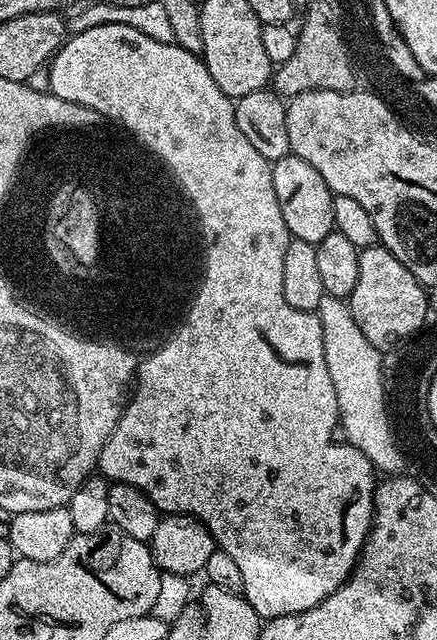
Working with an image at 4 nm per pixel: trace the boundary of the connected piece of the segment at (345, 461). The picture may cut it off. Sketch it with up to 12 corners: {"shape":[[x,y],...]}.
{"shape":[[178,43],[47,87],[165,153],[215,241],[100,474],[192,515],[262,620],[349,580],[373,463],[283,297],[270,160]]}

